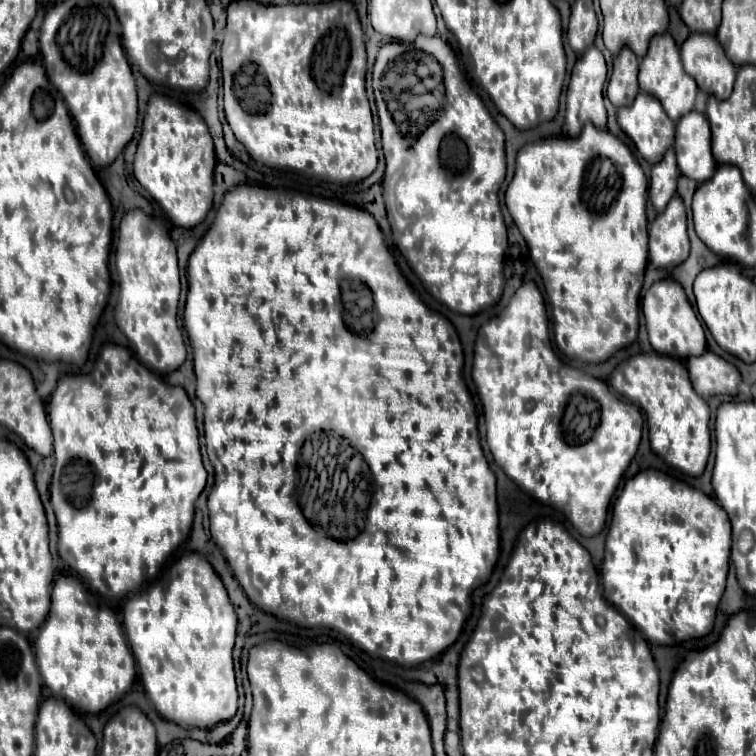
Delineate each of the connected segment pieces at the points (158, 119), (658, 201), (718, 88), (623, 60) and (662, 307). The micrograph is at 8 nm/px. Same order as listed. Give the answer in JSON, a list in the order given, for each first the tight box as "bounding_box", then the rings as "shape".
[{"bounding_box":[134,93,216,227],"shape":[[[154,93],[142,121],[142,137],[134,157],[134,177],[158,201],[174,225],[194,227],[212,207],[212,171],[216,165],[212,137],[204,119],[190,107]]]},{"bounding_box":[648,149,680,213],"shape":[[[668,149],[664,153],[664,157],[652,165],[652,173],[650,173],[648,195],[650,195],[650,201],[658,213],[664,211],[664,207],[668,205],[668,201],[676,193],[678,177],[680,177],[680,171],[676,167],[674,149]]]},{"bounding_box":[680,33,736,99],"shape":[[[690,33],[680,47],[682,65],[692,75],[700,91],[718,99],[728,99],[734,89],[736,65],[724,55],[720,41],[714,35]]]},{"bounding_box":[606,47,638,107],"shape":[[[624,47],[614,55],[612,75],[608,81],[606,95],[614,107],[630,105],[638,93],[638,57],[630,47]]]},{"bounding_box":[642,279,706,359],"shape":[[[660,279],[652,283],[652,287],[646,291],[642,299],[642,313],[646,319],[646,329],[650,343],[656,353],[668,355],[674,359],[686,359],[690,355],[700,355],[706,349],[706,337],[704,329],[682,289],[682,285],[674,279]]]}]

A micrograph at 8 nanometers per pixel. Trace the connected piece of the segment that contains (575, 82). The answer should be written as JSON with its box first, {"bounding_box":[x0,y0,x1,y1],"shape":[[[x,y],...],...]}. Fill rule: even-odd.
{"bounding_box":[566,45,606,137],"shape":[[[592,45],[588,51],[576,61],[570,83],[568,83],[568,97],[566,97],[566,129],[570,137],[580,135],[584,123],[592,121],[596,127],[606,127],[606,107],[604,107],[604,81],[606,81],[606,61],[604,55]]]}

